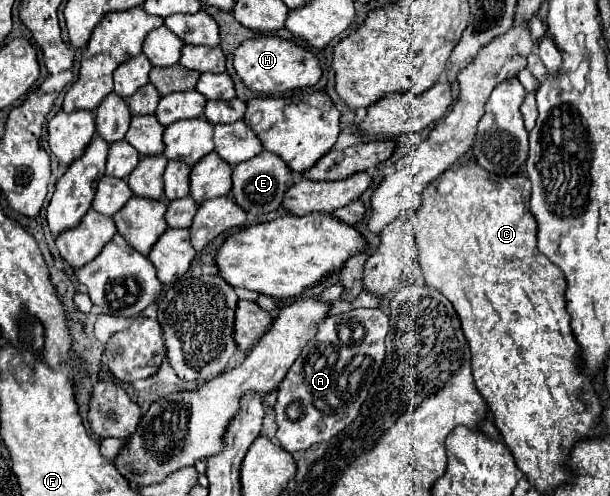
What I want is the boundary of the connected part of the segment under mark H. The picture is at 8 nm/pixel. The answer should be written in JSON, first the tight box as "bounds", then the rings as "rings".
{"bounds":[235,36,321,94],"rings":[[[257,36],[245,40],[235,50],[235,72],[243,80],[243,84],[261,94],[279,94],[293,88],[307,88],[319,82],[321,66],[313,52],[307,48],[281,38],[281,36]]]}

